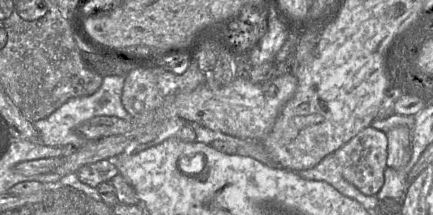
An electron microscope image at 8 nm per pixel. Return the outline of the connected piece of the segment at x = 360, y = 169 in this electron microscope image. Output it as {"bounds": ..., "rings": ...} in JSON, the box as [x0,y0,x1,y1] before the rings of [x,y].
{"bounds":[335,127,388,196],"rings":[[[366,127],[335,155],[343,177],[361,193],[376,196],[384,183],[388,139],[385,132]]]}

